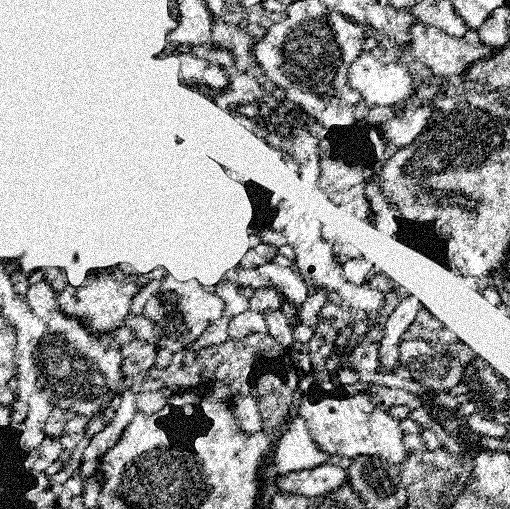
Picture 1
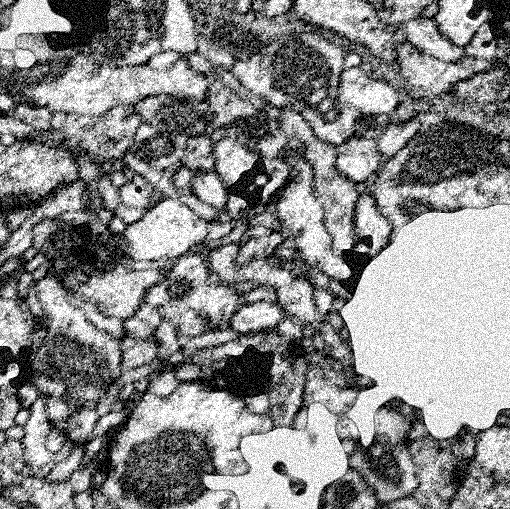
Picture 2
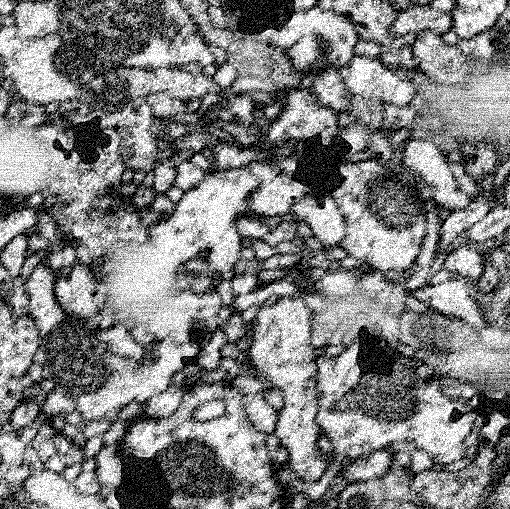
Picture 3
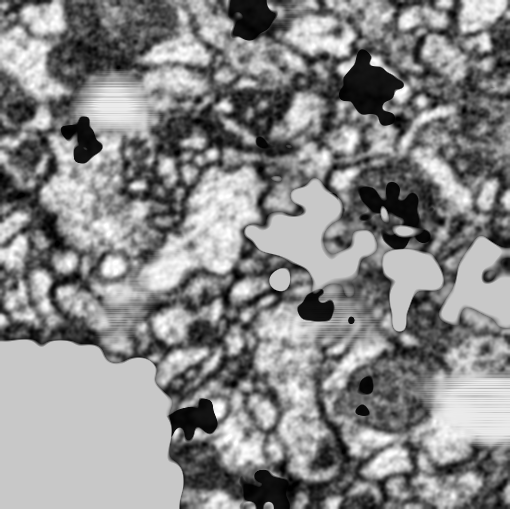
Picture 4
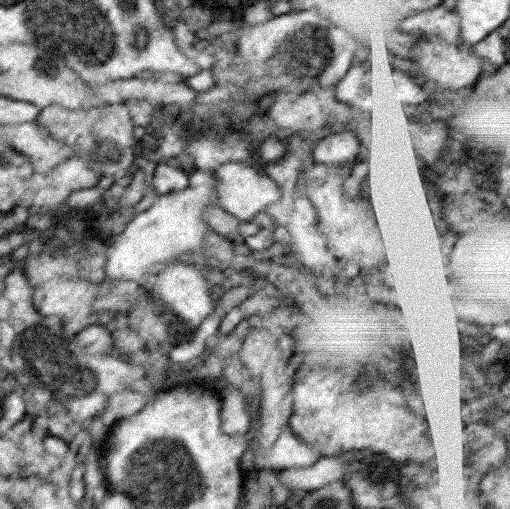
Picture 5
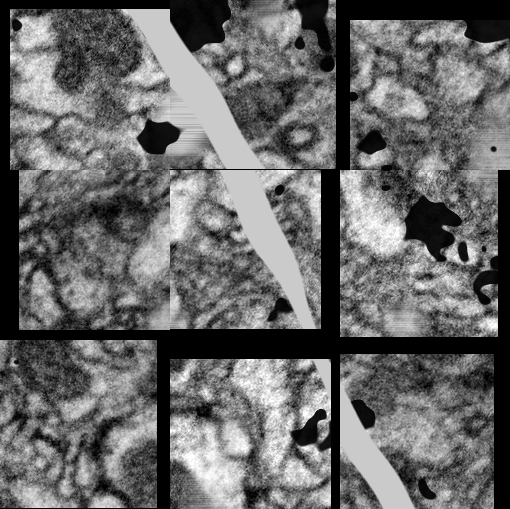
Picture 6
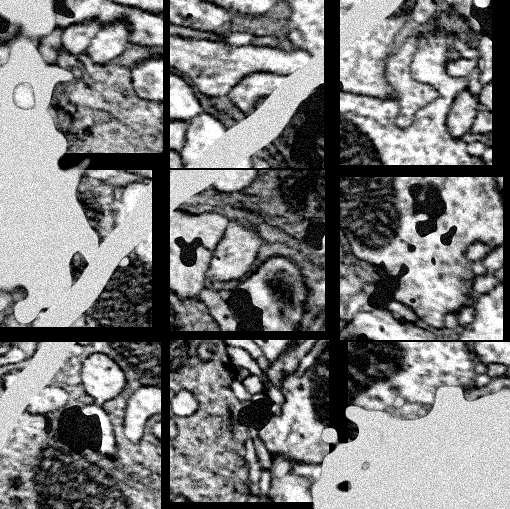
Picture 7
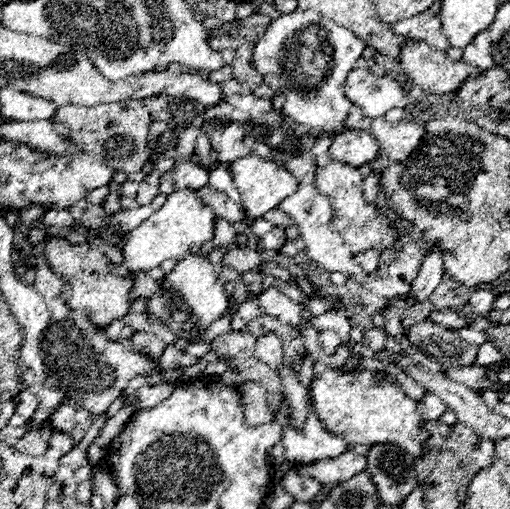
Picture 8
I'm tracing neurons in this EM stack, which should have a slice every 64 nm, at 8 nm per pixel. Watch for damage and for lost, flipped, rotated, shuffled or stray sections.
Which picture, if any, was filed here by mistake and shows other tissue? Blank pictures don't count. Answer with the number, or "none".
7

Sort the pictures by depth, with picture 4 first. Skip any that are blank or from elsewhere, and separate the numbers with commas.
4, 3, 6, 5, 8, 1, 2

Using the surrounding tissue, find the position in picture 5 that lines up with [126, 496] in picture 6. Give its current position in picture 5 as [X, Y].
[134, 495]

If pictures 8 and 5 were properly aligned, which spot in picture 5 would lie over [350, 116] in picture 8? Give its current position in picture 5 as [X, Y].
[338, 119]

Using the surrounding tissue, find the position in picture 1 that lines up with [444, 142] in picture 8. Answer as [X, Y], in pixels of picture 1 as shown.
[454, 127]

